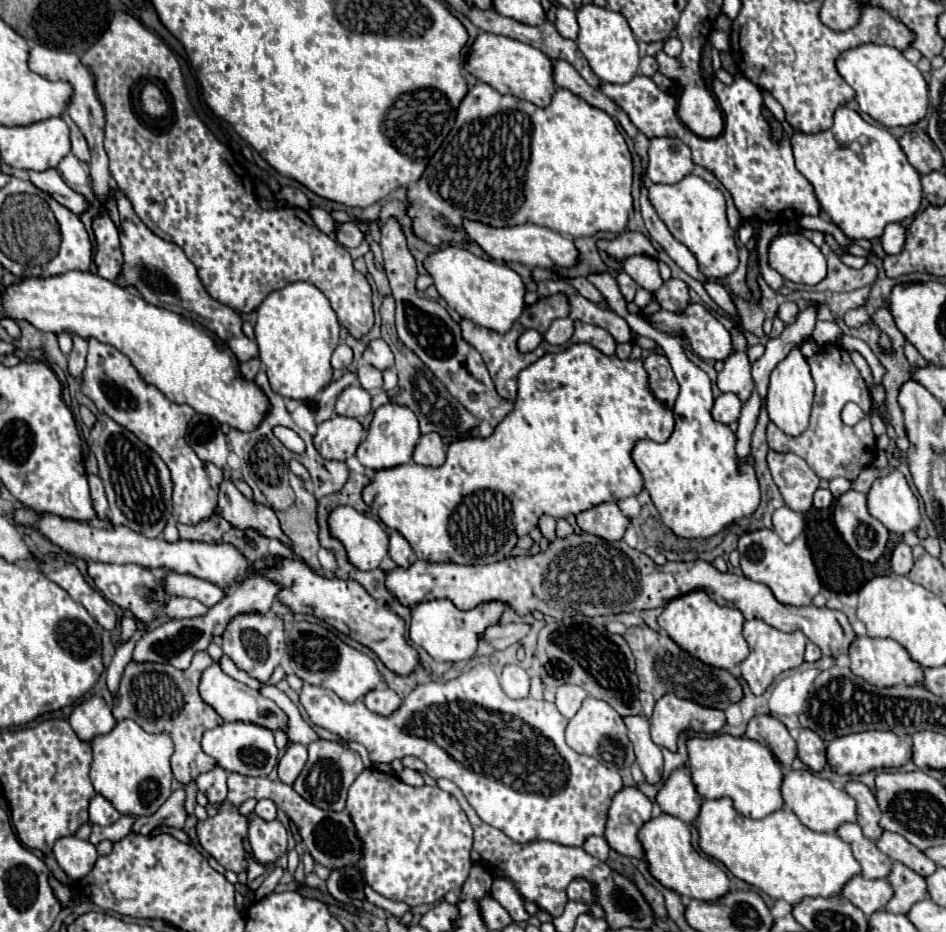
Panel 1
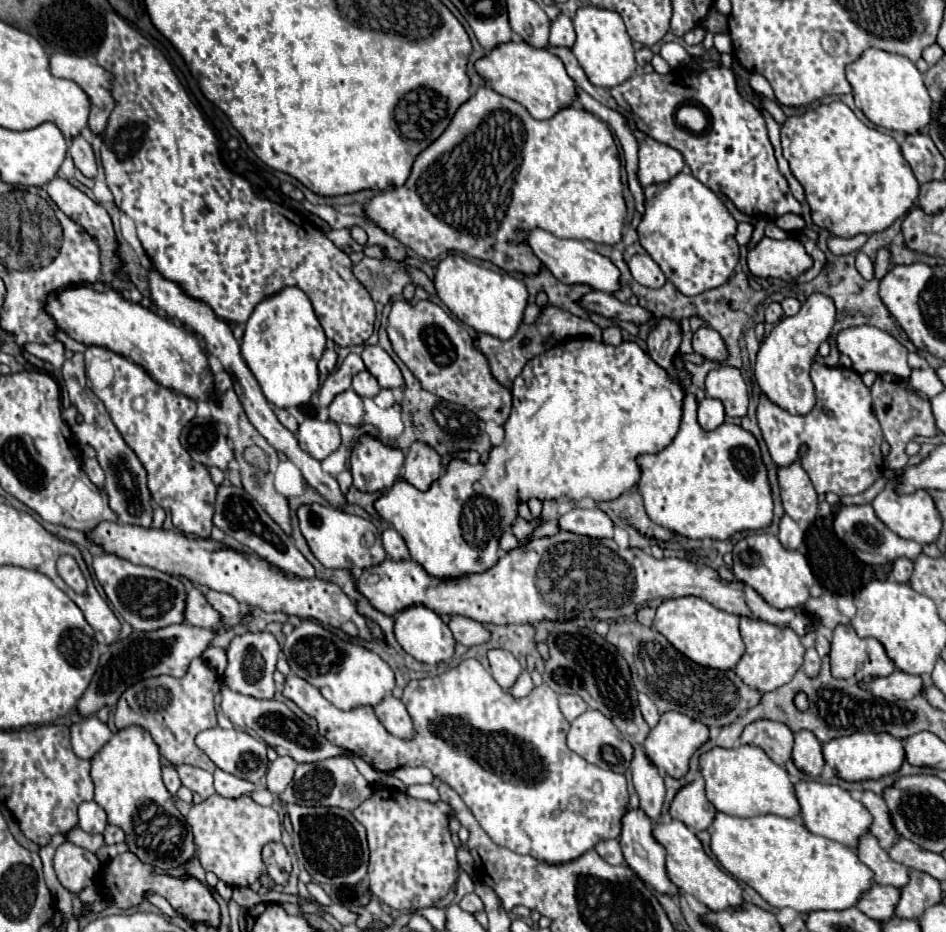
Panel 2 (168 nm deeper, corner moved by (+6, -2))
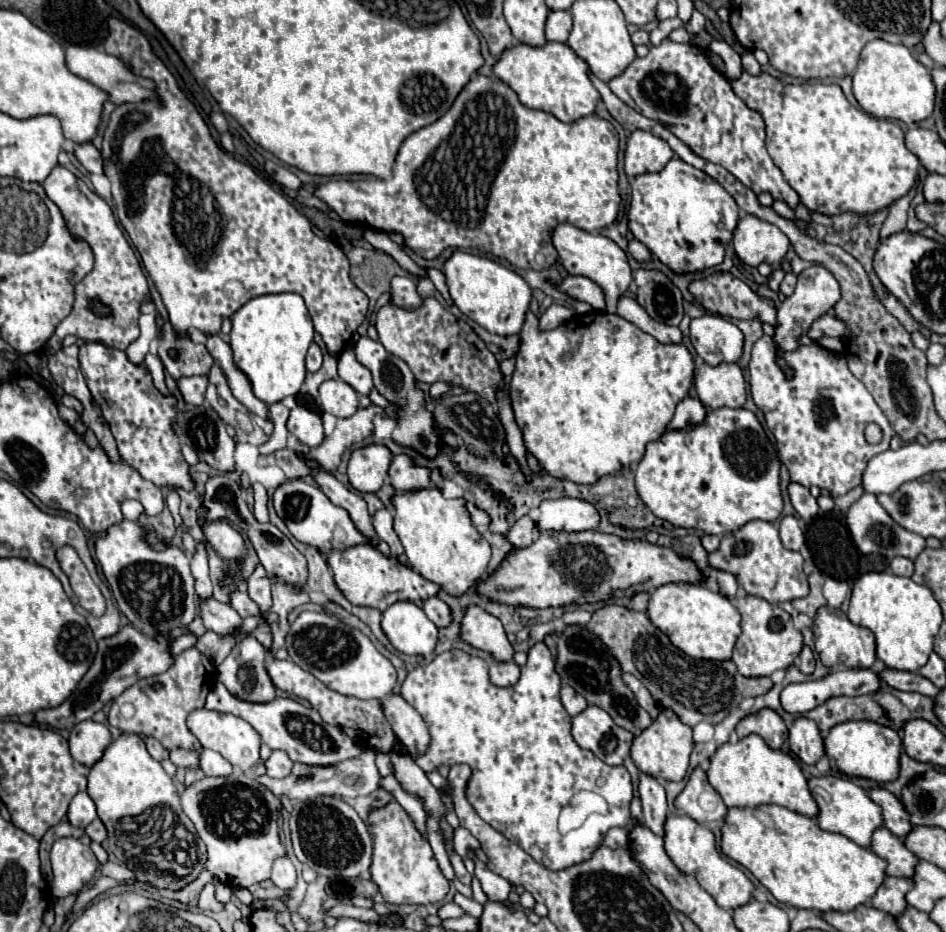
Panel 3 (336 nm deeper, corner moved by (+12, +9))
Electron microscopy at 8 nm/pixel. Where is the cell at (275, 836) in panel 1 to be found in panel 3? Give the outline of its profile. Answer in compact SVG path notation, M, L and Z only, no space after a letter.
M278 858L274 862L274 870L272 870L272 882L274 886L278 886L284 892L290 892L296 888L296 870L290 862L290 858Z

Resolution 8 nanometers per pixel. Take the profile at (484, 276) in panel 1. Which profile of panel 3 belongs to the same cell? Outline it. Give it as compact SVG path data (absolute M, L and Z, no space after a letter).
M456 250L446 260L442 272L446 274L446 282L450 288L450 296L454 298L454 304L470 320L498 336L510 336L522 330L524 316L532 300L532 288L514 270L490 258Z

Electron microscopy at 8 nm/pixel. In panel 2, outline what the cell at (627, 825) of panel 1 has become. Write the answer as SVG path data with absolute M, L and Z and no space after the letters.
M630 809L624 813L624 819L622 819L622 835L620 835L620 847L622 847L622 855L628 863L628 867L632 871L636 871L636 875L648 883L654 891L658 893L666 893L666 895L676 895L678 889L670 883L668 875L666 875L666 869L664 869L664 857L666 857L666 851L660 843L656 843L656 839L652 837L652 821L648 819L648 815L644 815L644 811L640 809Z

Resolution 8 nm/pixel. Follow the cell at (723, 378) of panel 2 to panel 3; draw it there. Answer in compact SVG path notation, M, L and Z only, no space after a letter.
M700 364L694 386L702 404L712 410L722 406L742 408L746 402L746 382L738 364Z

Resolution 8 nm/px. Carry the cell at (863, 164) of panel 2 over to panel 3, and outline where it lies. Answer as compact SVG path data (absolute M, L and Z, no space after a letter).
M742 72L742 76L730 80L730 84L744 104L764 118L768 154L808 210L828 216L854 210L866 216L890 206L914 186L920 162L906 148L904 130L894 122L874 118L860 108L854 108L837 82L830 84L824 79L811 79L802 84L782 84L778 78L766 72L760 72L758 76Z

